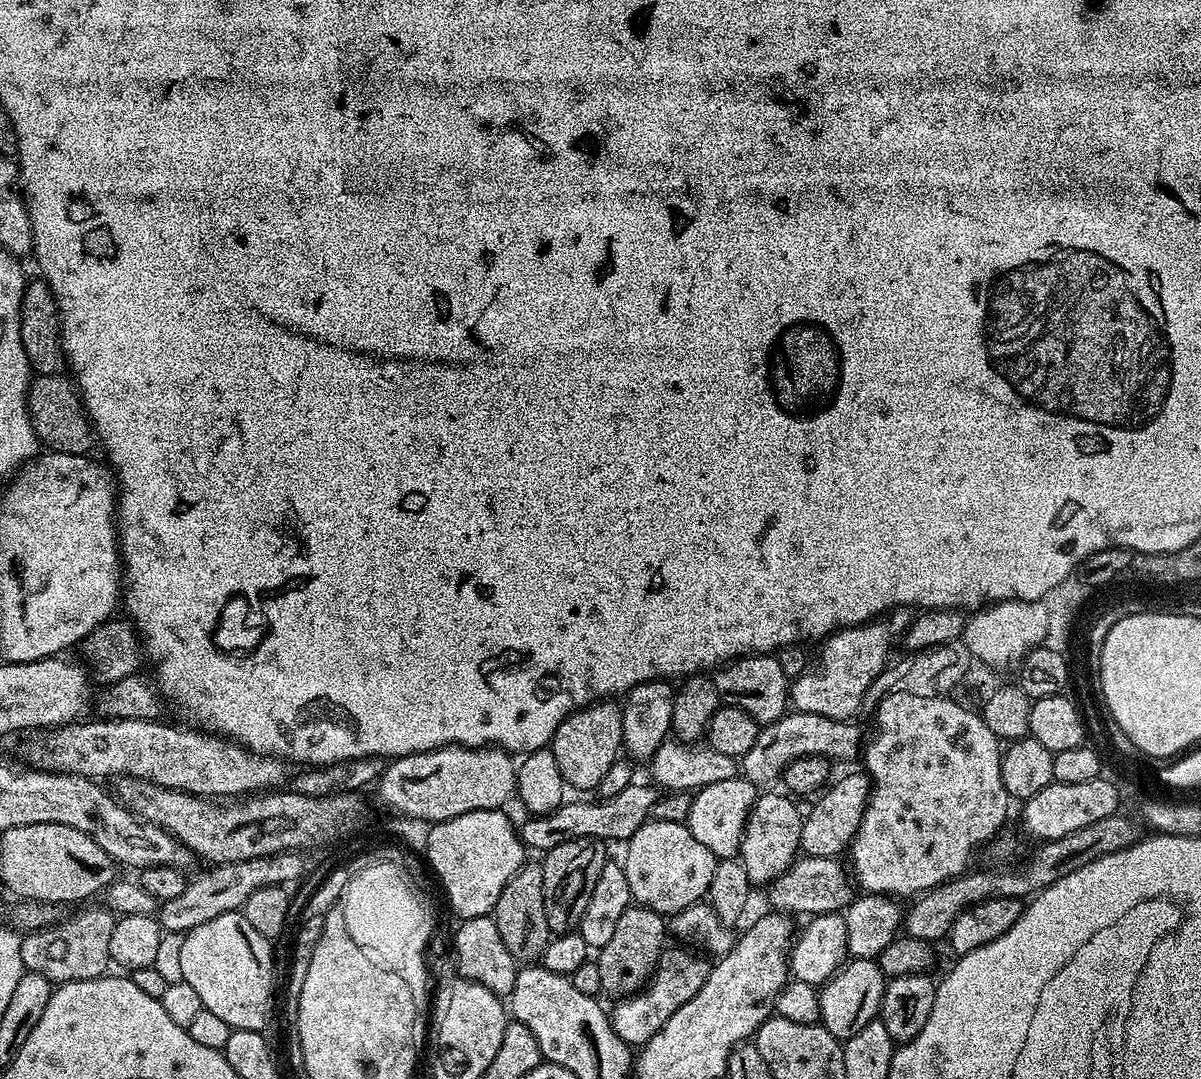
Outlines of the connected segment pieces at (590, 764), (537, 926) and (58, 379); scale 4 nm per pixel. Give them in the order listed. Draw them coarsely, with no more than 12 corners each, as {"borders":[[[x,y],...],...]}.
{"borders":[[[587,704],[550,745],[569,789],[591,793],[622,752],[622,708]],[[524,863],[498,894],[498,934],[516,961],[550,939],[543,863]],[[37,375],[28,417],[45,449],[91,453],[94,429],[67,375]]]}

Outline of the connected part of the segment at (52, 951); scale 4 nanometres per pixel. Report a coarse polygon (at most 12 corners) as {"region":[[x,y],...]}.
{"region":[[107,907],[21,939],[27,971],[56,986],[109,971]]}

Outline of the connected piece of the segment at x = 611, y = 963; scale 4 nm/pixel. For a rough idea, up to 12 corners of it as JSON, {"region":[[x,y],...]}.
{"region":[[631,904],[597,951],[602,990],[647,983],[668,938],[665,917]]}

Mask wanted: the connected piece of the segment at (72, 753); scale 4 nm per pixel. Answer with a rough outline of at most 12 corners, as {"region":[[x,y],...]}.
{"region":[[154,720],[44,730],[31,767],[138,776],[238,798],[289,779],[281,757]]}

